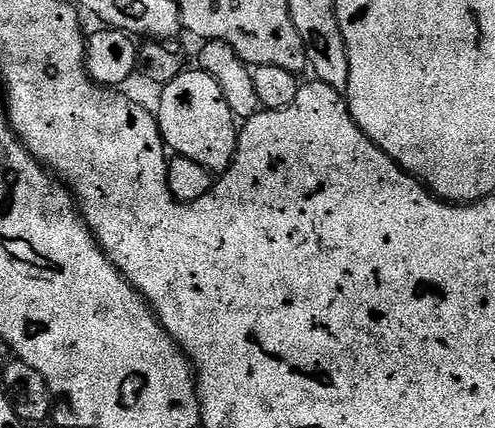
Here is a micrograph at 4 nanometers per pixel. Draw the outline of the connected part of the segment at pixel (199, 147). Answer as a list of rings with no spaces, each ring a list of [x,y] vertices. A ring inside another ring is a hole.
[[[200,68],[182,69],[175,80],[160,87],[161,99],[155,105],[155,117],[161,129],[161,139],[176,157],[195,160],[210,172],[229,169],[237,151],[238,119],[234,118],[223,92],[207,71]]]

